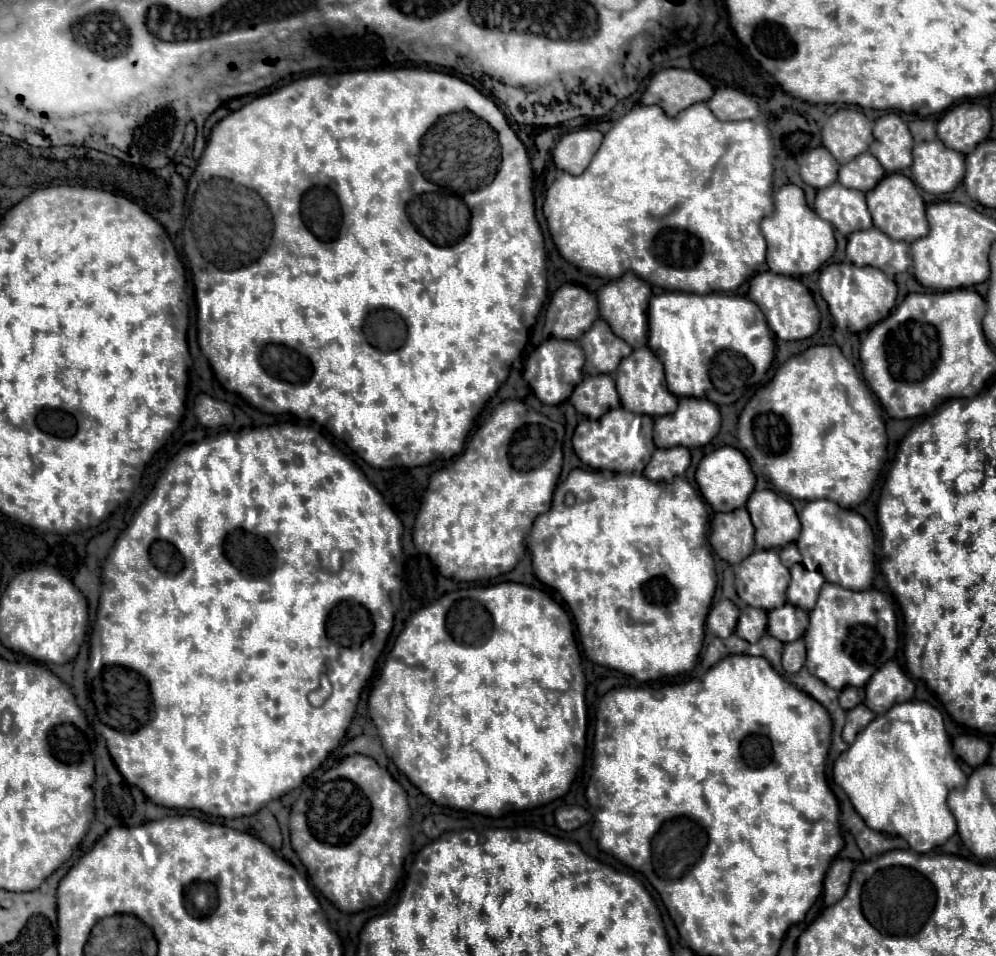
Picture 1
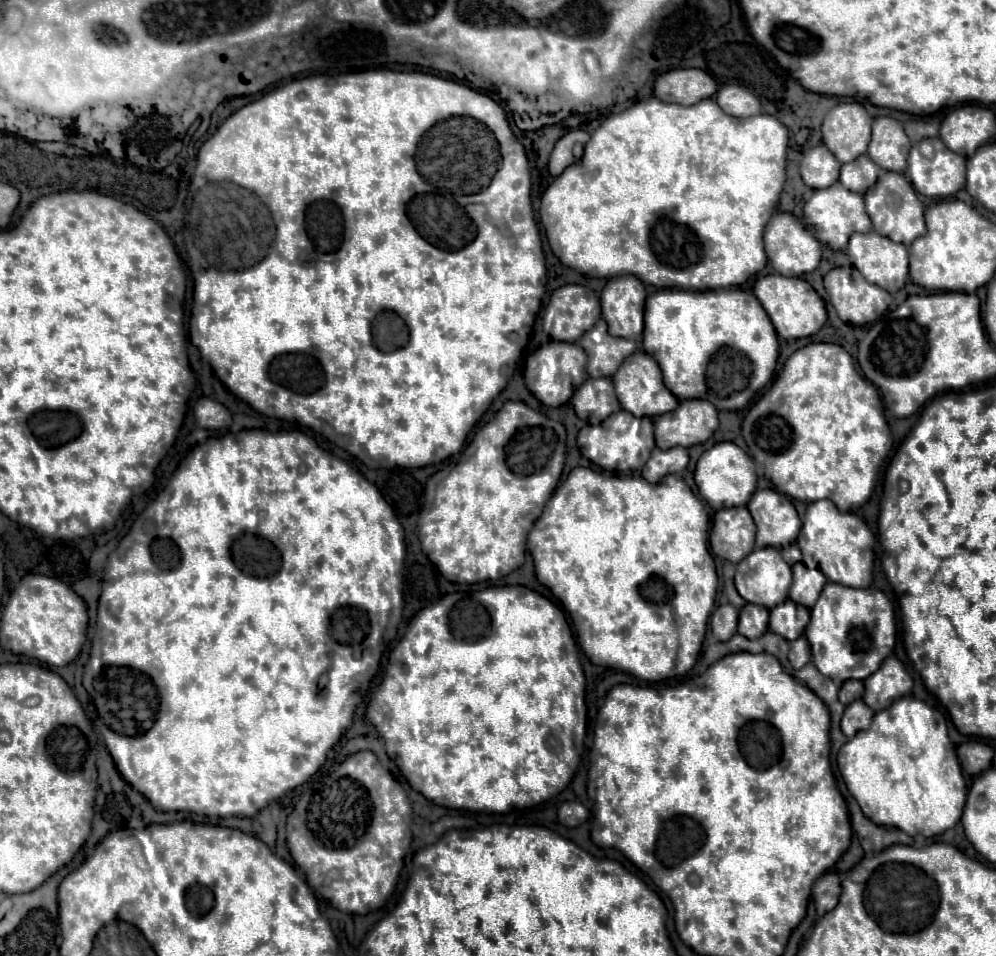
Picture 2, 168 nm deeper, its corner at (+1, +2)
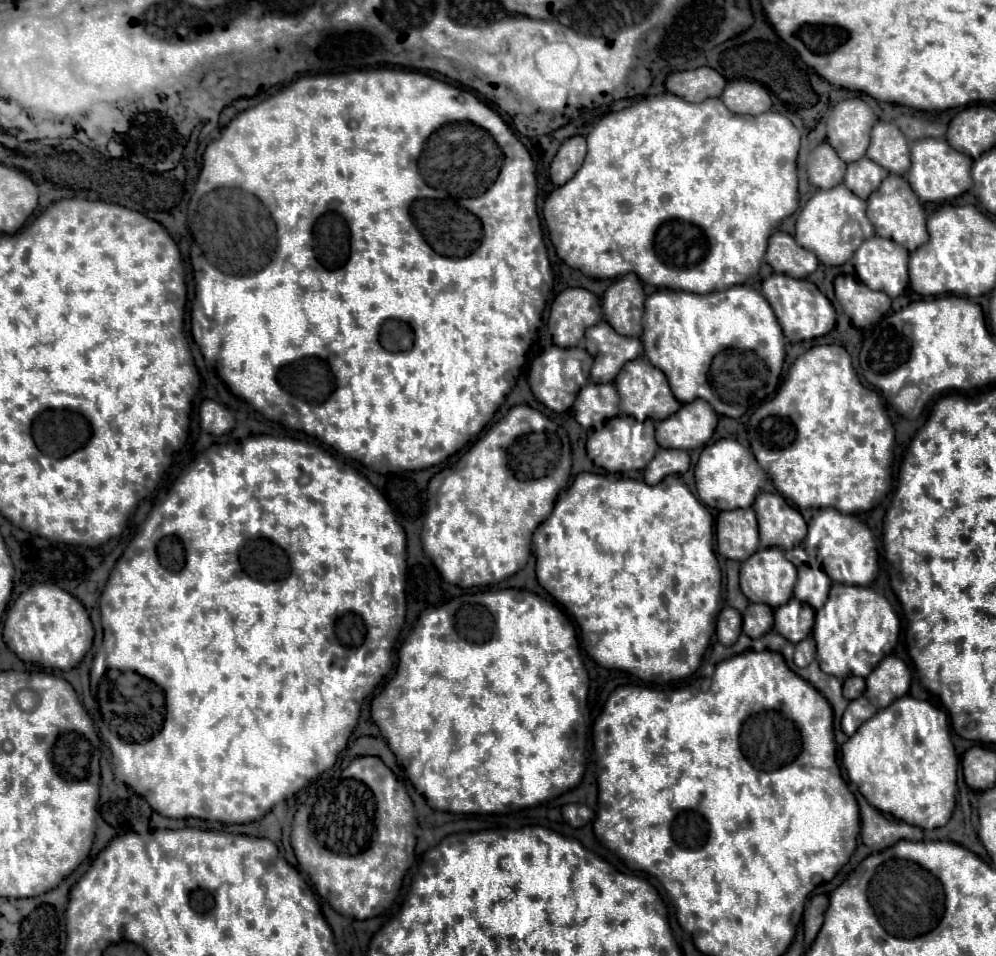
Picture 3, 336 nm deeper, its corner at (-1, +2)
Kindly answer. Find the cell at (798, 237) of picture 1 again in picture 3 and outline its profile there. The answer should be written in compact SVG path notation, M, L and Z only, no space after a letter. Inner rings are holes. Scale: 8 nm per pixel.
M776 230L770 236L766 262L774 268L774 272L782 272L792 278L806 278L818 268L816 254L798 246L794 236L782 230Z

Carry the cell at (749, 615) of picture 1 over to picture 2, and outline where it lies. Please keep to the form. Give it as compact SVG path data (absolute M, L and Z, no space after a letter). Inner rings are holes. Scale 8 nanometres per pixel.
M746 604L740 610L740 620L738 620L738 634L754 640L762 636L768 630L768 610L764 606L754 606Z

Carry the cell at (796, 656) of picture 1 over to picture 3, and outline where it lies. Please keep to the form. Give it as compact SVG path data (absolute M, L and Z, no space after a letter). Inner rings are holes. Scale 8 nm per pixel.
M808 636L806 640L796 644L796 654L794 654L794 662L798 668L808 666L812 660L816 658L816 642L812 636Z

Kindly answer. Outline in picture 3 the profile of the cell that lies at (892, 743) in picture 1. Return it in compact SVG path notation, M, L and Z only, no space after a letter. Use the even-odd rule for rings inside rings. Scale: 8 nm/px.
M904 696L892 702L892 706L878 710L852 738L848 738L848 742L842 744L842 762L848 778L858 784L860 794L864 794L876 810L892 814L910 826L920 826L924 830L944 826L956 808L958 758L946 730L944 714L926 700Z

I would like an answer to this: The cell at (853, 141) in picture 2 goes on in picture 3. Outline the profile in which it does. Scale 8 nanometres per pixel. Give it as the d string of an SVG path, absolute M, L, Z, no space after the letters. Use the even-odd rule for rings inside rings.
M842 100L834 106L826 124L828 144L844 162L856 162L866 154L876 120L876 114L864 100Z

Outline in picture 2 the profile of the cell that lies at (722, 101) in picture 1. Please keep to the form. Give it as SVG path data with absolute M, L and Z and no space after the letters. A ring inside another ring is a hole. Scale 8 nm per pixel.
M726 84L716 92L718 106L730 116L754 116L760 114L760 100L748 88L738 84Z

